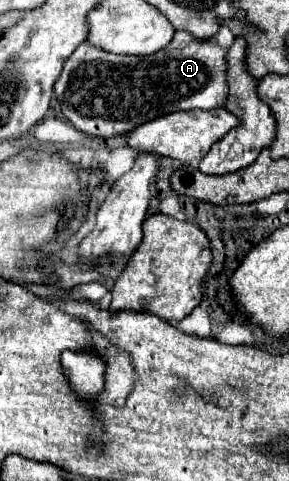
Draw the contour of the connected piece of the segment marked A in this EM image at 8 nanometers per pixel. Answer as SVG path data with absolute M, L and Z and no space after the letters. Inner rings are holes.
M221 26L221 30L211 40L193 38L189 32L177 32L163 50L149 54L149 56L123 56L123 54L109 54L107 50L97 50L83 42L77 50L65 60L63 70L55 82L55 96L61 104L65 118L81 132L97 136L97 138L111 138L117 134L129 134L137 126L151 122L153 118L177 112L177 110L215 110L225 106L225 98L229 96L227 78L225 78L225 54L229 46L235 42L235 34Z

